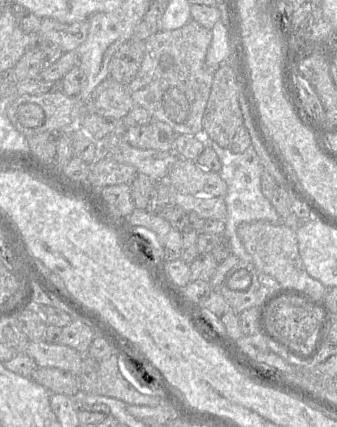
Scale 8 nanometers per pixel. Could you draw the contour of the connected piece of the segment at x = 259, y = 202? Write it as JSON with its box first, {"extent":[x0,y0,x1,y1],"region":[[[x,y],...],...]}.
{"extent":[205,139,282,262],"region":[[[205,139],[205,141],[206,146],[210,146],[216,152],[221,162],[221,170],[218,173],[227,184],[227,193],[224,196],[227,207],[224,235],[230,240],[231,254],[244,262],[252,262],[251,256],[247,253],[237,235],[238,226],[243,222],[252,221],[267,221],[271,224],[282,224],[280,216],[262,193],[261,162],[252,146],[243,153],[234,153],[231,149],[220,147],[211,139]]]}

